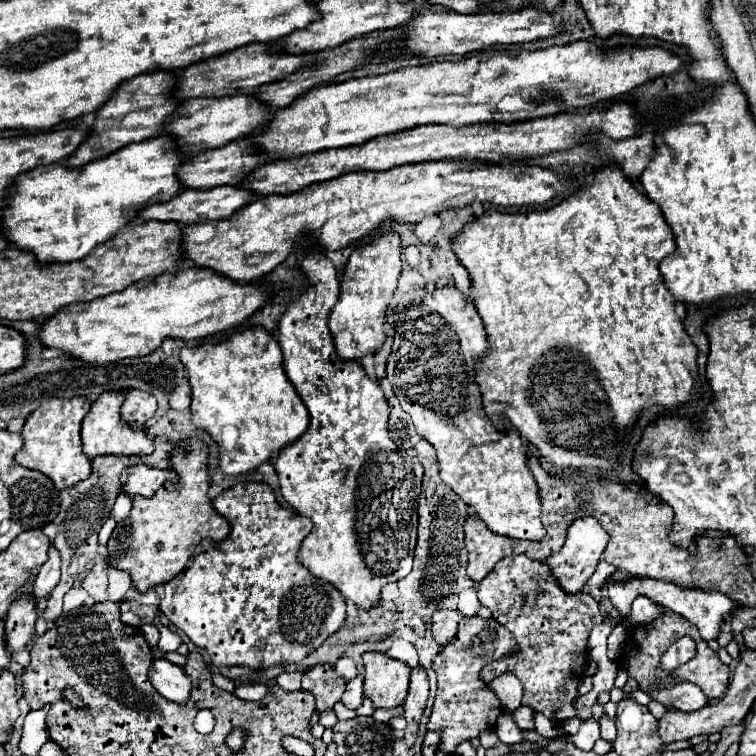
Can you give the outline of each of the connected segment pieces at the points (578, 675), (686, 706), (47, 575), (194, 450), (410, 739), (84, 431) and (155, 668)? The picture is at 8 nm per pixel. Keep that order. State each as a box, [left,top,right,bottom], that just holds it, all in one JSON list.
[[479,554,603,722],[649,682,709,712],[33,546,61,602],[107,436,231,592],[403,666,429,748],[81,390,153,458],[149,658,191,704]]

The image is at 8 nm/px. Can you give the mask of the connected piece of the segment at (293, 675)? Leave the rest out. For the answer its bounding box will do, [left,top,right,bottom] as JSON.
[275,672,303,690]

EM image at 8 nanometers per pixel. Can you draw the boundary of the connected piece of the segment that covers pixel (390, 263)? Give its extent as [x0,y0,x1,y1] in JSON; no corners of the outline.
[329,230,401,360]

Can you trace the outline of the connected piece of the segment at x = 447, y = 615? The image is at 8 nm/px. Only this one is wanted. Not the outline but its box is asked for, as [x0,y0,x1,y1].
[431,610,461,646]

